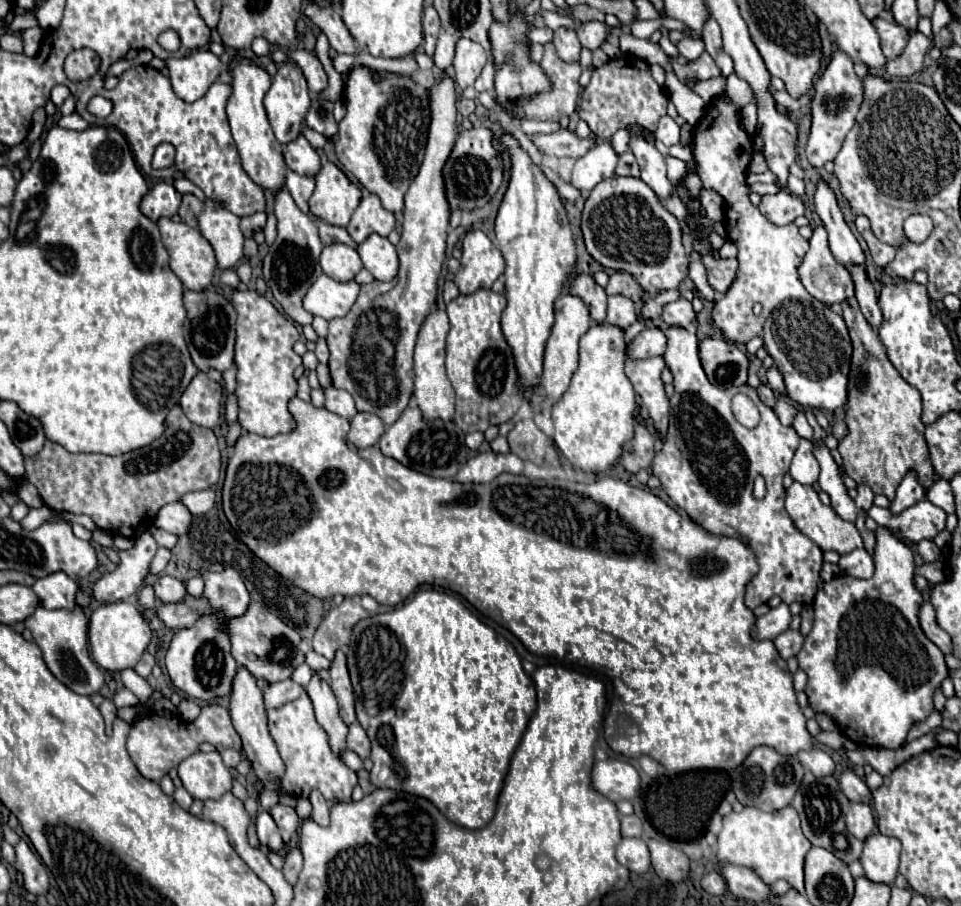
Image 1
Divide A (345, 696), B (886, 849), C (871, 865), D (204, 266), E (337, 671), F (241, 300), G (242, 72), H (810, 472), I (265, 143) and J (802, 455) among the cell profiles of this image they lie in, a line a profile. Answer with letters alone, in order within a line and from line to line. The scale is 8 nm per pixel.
A E
B C
D
F
G I
H J

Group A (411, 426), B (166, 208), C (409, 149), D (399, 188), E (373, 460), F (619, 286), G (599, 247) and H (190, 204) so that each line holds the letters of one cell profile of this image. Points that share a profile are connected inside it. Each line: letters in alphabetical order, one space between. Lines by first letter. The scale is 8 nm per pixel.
A
B
C D
E
F
G
H

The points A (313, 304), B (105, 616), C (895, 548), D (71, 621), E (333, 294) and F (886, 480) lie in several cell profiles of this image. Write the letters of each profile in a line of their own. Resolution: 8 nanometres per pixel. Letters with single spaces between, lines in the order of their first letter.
A E
B
C
D
F

